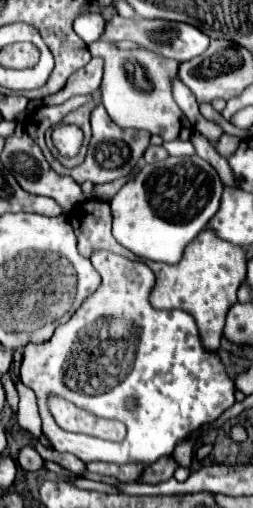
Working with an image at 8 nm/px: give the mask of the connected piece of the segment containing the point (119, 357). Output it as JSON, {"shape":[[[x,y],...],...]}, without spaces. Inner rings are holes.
{"shape":[[[106,250],[94,252],[92,258],[90,258],[90,262],[92,262],[92,266],[98,270],[98,274],[102,276],[102,284],[100,284],[100,288],[98,288],[98,290],[96,290],[96,292],[94,292],[94,294],[80,306],[80,310],[78,310],[78,312],[76,312],[64,326],[60,326],[60,328],[54,332],[54,336],[52,336],[48,342],[42,342],[42,344],[28,344],[28,346],[24,348],[24,360],[22,360],[22,366],[20,366],[20,380],[22,380],[28,388],[32,388],[32,390],[36,392],[38,408],[40,408],[40,418],[42,418],[42,432],[44,432],[44,436],[50,440],[50,444],[52,444],[54,450],[58,450],[58,452],[72,452],[72,454],[76,454],[82,462],[112,462],[112,464],[142,462],[144,466],[150,466],[150,464],[156,462],[158,458],[162,458],[162,456],[170,456],[170,454],[174,452],[174,448],[176,448],[182,440],[186,440],[194,430],[198,430],[202,424],[214,422],[220,414],[224,414],[224,412],[236,402],[236,400],[234,400],[234,382],[232,382],[230,376],[226,374],[226,368],[224,368],[224,364],[222,364],[218,352],[206,350],[206,348],[202,346],[202,340],[200,340],[196,322],[194,322],[194,318],[192,318],[188,312],[184,312],[184,310],[158,310],[158,308],[154,308],[154,306],[150,304],[150,290],[154,288],[154,274],[152,274],[152,270],[150,270],[144,262],[128,260],[128,258],[124,258],[124,256],[118,256],[118,254],[114,254],[114,252],[106,252]],[[104,326],[106,326],[106,330],[108,330],[108,338],[106,338],[108,354],[86,354],[86,352],[90,352],[90,346],[92,346],[92,332],[102,332]],[[50,392],[54,392],[54,394],[58,394],[58,396],[70,400],[70,402],[76,404],[78,408],[90,410],[90,412],[96,414],[96,416],[104,416],[104,418],[112,418],[112,420],[120,420],[120,422],[124,422],[126,428],[128,428],[126,438],[124,438],[122,442],[104,442],[104,440],[94,438],[94,436],[72,434],[72,432],[62,430],[62,428],[54,422],[52,414],[46,410],[46,394],[50,394]],[[130,402],[134,404],[134,408],[128,408]]]}

